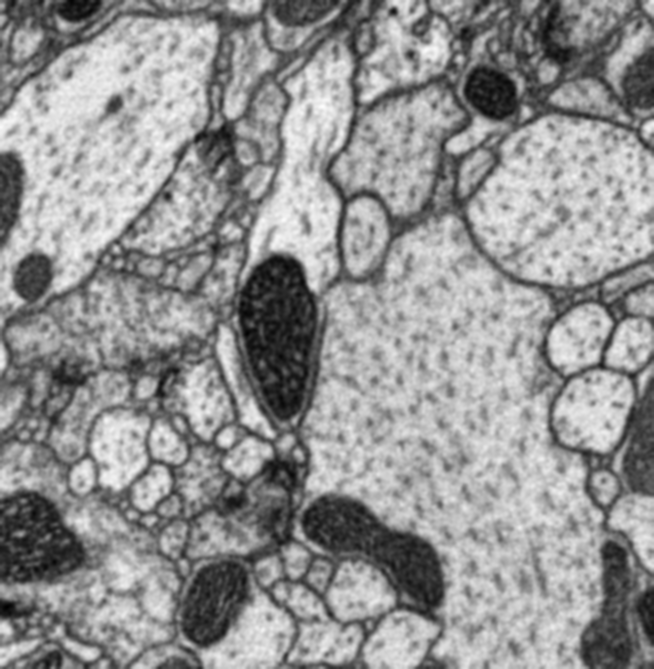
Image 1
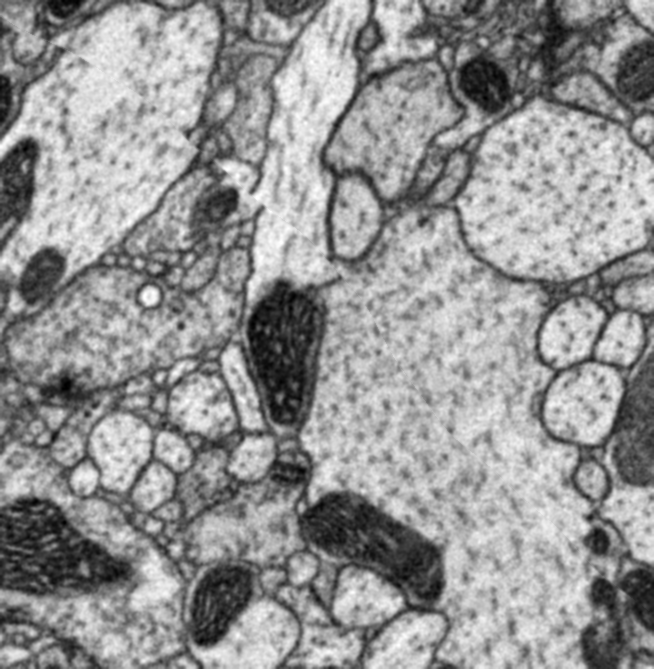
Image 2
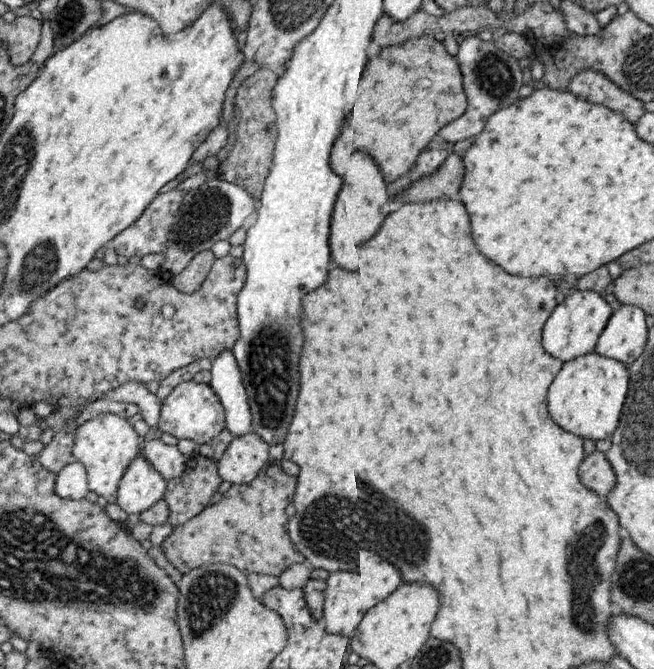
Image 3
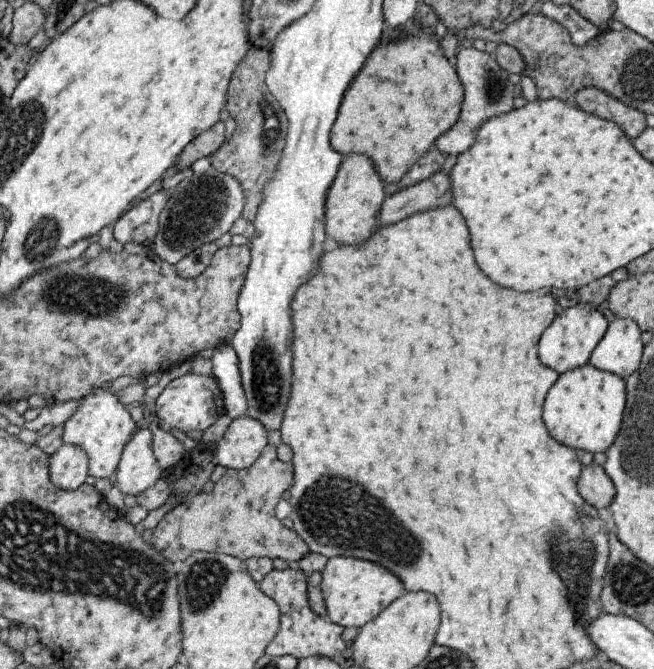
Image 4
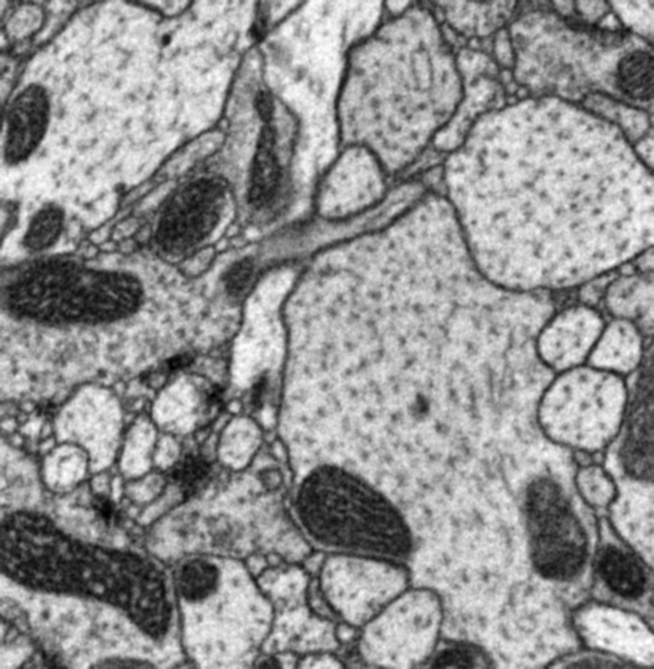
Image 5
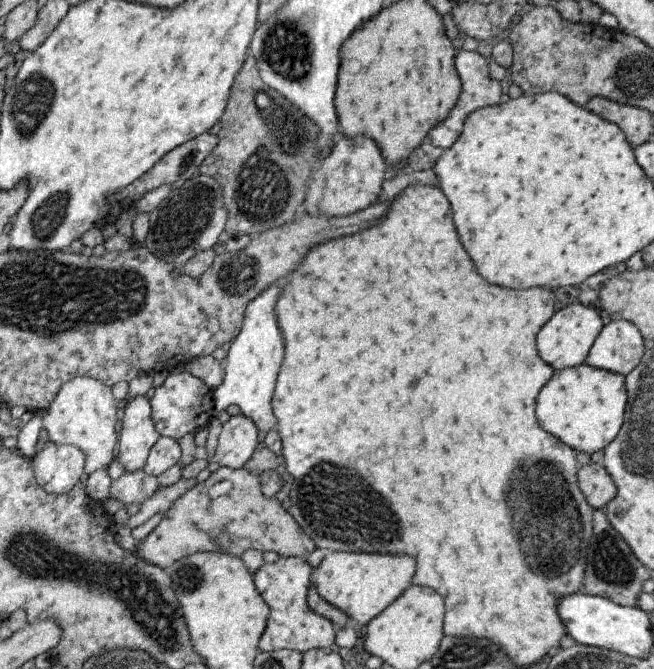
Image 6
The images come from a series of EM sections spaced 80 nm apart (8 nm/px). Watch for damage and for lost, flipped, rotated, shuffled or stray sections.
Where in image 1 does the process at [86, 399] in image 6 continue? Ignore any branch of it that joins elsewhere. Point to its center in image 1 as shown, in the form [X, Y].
[117, 443]

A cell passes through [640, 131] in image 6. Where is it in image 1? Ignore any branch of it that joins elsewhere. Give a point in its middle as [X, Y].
[587, 96]

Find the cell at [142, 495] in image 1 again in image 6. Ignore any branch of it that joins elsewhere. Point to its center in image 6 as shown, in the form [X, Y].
[136, 434]

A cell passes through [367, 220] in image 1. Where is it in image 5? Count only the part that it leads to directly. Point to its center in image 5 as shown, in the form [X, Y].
[354, 183]

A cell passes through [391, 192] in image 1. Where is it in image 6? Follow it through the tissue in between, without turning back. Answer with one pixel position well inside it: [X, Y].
[396, 77]

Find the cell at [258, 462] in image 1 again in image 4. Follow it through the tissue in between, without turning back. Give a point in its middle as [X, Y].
[243, 442]

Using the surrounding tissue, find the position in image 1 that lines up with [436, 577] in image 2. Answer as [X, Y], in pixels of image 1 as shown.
[429, 571]

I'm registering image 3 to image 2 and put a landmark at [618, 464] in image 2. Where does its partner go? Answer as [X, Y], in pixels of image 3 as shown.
[626, 457]

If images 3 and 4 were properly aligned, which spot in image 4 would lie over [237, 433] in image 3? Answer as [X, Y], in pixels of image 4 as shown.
[238, 420]

